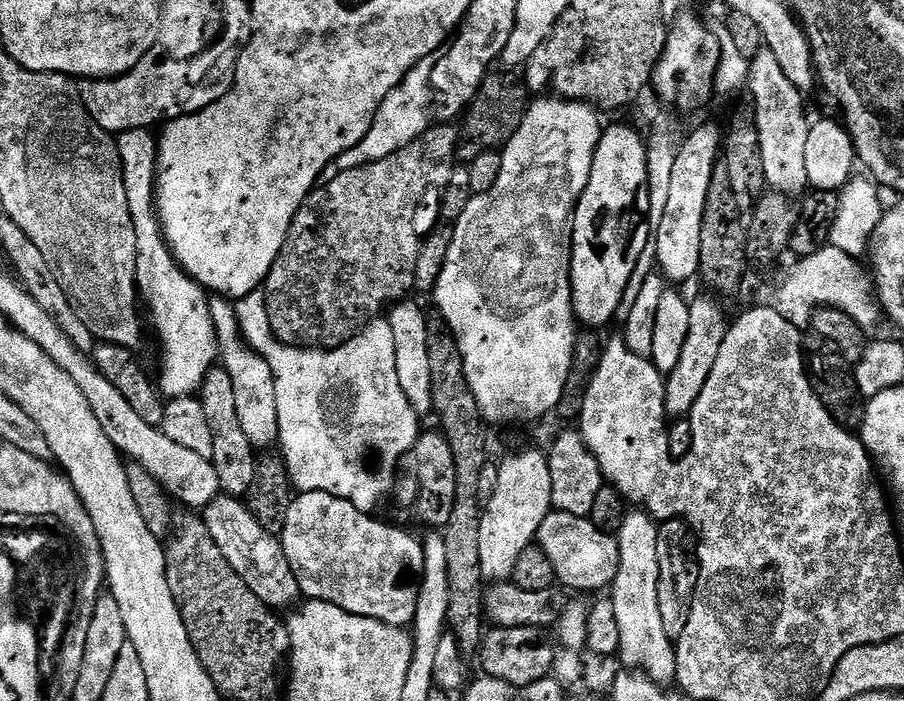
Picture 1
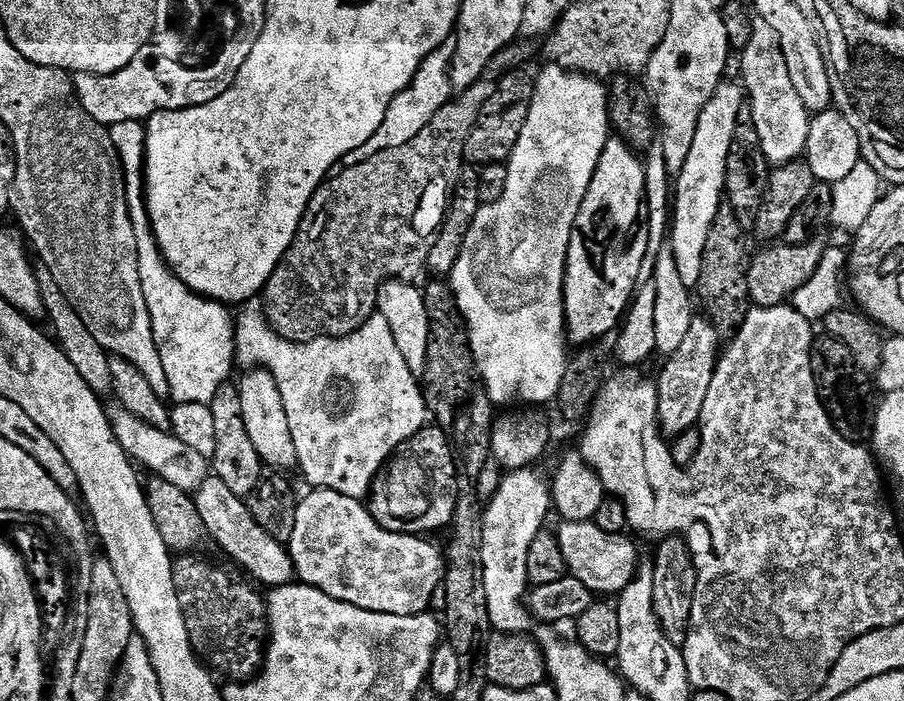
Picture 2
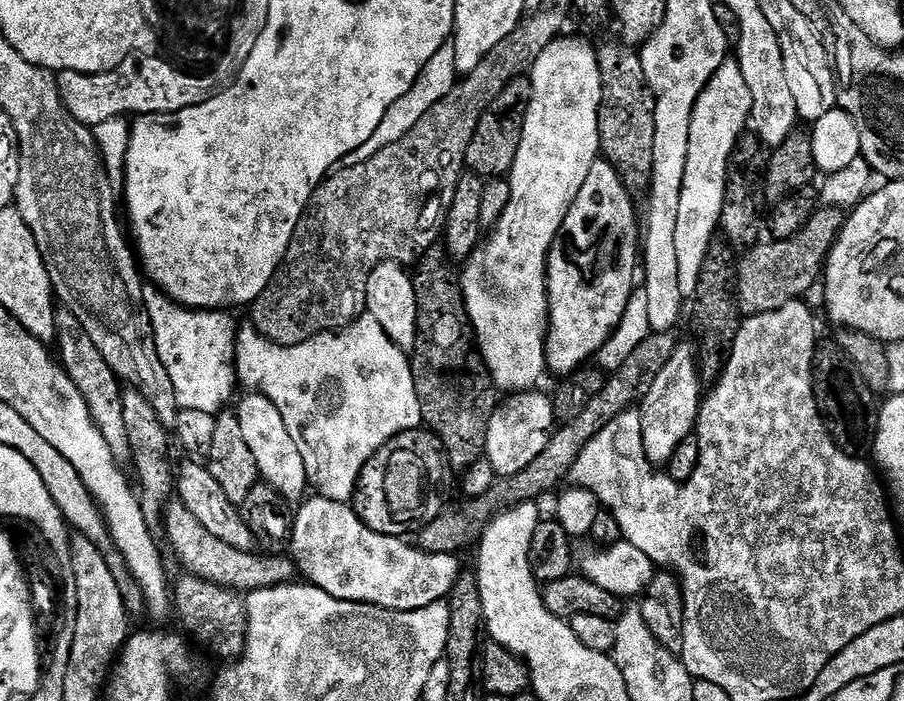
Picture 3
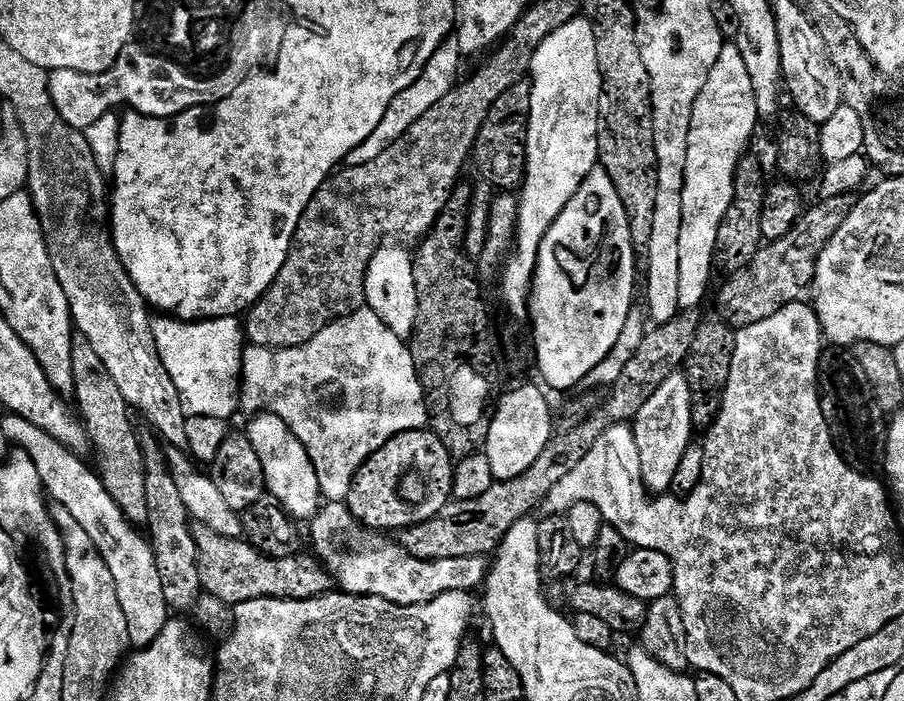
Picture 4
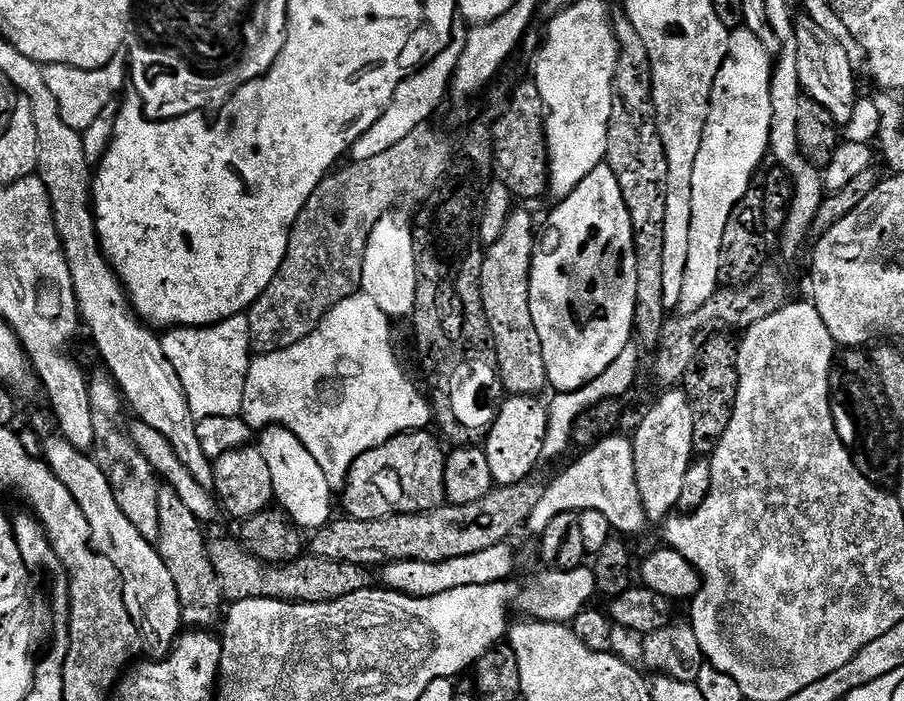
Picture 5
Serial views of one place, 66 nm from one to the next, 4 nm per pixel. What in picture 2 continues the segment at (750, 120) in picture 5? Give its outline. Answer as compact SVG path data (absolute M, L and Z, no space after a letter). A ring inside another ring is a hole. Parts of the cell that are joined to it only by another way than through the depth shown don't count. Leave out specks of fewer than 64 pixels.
M721 82L718 90L706 102L698 118L698 130L694 130L694 144L686 162L674 180L674 207L670 212L670 247L678 262L678 274L689 290L699 282L703 251L707 234L718 214L721 201L726 196L726 158L730 154L730 138L734 138L734 126L746 108L746 93L739 83Z

